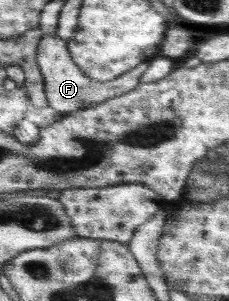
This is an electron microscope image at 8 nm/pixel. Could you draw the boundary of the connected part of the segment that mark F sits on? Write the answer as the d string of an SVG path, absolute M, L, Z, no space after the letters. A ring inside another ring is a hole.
M56 33L42 35L36 51L36 60L44 79L48 104L58 112L59 117L134 90L140 84L140 76L148 68L148 64L142 62L135 69L129 70L110 82L92 81L74 64L66 40L58 37Z

